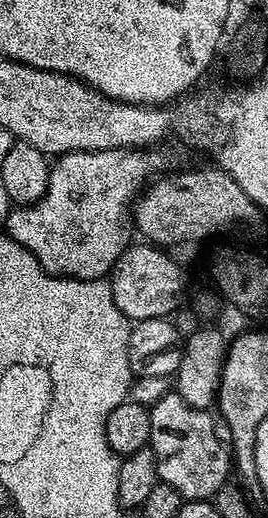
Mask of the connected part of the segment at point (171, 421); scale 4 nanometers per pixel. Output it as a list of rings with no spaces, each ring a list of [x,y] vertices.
[[[174,391],[153,403],[149,412],[149,448],[157,459],[160,482],[173,487],[173,491],[177,491],[184,502],[211,501],[215,492],[228,484],[230,477],[227,476],[233,473],[233,457],[221,433],[219,438],[215,430],[216,418],[211,418],[212,414],[206,409],[189,407],[189,403],[185,403],[185,399]]]

